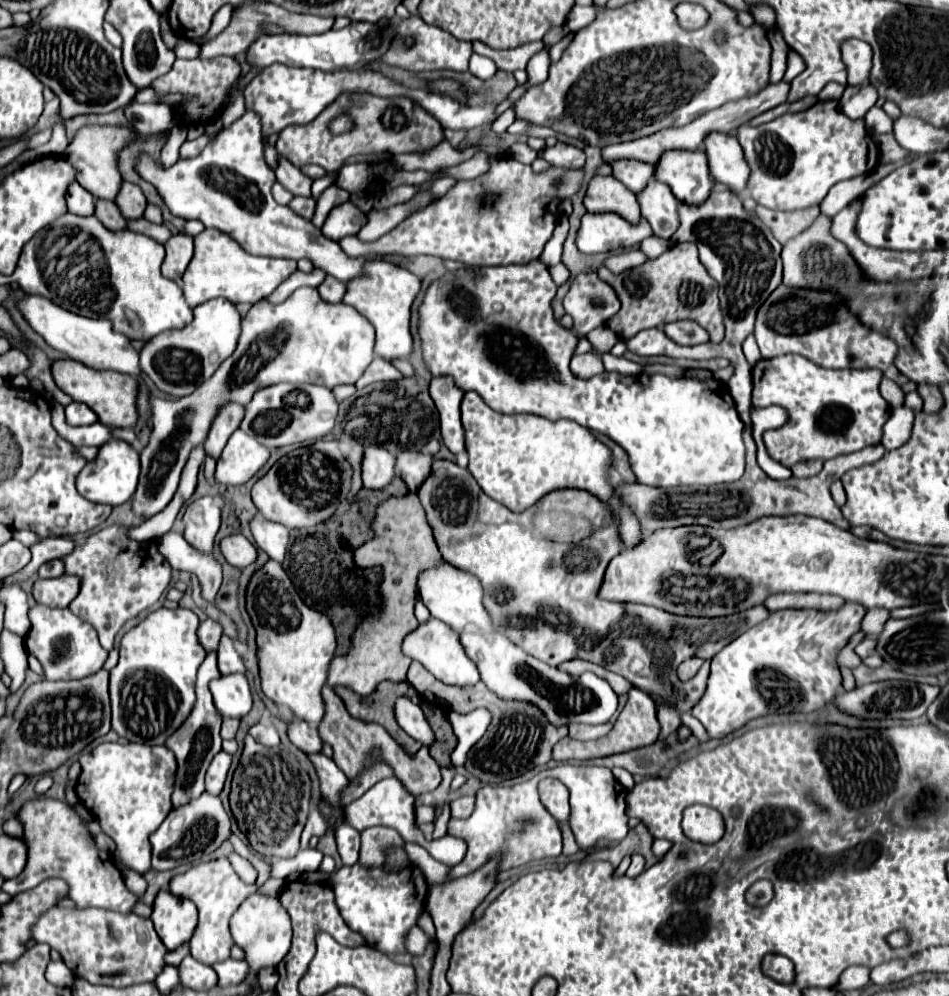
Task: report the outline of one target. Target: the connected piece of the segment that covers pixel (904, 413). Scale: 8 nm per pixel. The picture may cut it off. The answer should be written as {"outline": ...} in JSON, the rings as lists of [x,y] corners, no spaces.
{"outline":[[[901,406],[901,410],[893,410],[891,412],[891,418],[887,420],[887,424],[883,428],[883,440],[881,440],[881,444],[887,450],[899,448],[899,446],[903,446],[909,440],[915,414],[917,412],[907,410],[905,406]]]}

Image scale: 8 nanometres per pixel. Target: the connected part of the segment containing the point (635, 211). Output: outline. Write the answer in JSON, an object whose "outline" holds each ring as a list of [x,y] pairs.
{"outline":[[[595,176],[587,184],[583,204],[587,212],[617,212],[629,222],[637,222],[641,216],[635,194],[613,176]]]}

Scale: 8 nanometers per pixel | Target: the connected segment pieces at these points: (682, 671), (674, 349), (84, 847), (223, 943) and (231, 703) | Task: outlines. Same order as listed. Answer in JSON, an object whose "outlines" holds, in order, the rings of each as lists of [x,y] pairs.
{"outlines":[[[[689,658],[689,660],[681,662],[681,666],[677,666],[677,676],[679,676],[683,682],[685,682],[685,680],[691,680],[691,678],[697,674],[699,666],[701,666],[701,660],[699,660],[699,658]]],[[[649,328],[637,332],[633,338],[623,340],[627,350],[637,356],[669,356],[669,358],[687,358],[687,348],[671,342],[663,330]]],[[[33,798],[21,806],[17,820],[23,826],[27,866],[18,877],[4,882],[3,892],[15,896],[35,888],[47,878],[63,878],[69,884],[69,900],[73,900],[79,908],[95,906],[123,914],[133,910],[137,896],[127,890],[121,872],[117,866],[113,866],[113,856],[95,846],[93,834],[87,828],[87,822],[91,822],[93,816],[83,808],[81,802],[71,806],[57,798]]],[[[217,858],[217,860],[209,860],[209,862],[201,862],[197,866],[191,866],[187,872],[173,876],[169,882],[169,890],[173,894],[177,894],[179,898],[189,898],[197,906],[199,920],[197,920],[197,930],[193,932],[193,940],[189,942],[191,956],[207,966],[211,966],[213,962],[227,960],[229,950],[233,946],[233,938],[229,932],[229,918],[241,906],[241,902],[257,890],[257,886],[245,884],[237,876],[237,872],[233,870],[233,866],[229,864],[227,858]]],[[[227,674],[211,680],[209,690],[221,716],[243,718],[251,710],[251,690],[245,674]]]]}

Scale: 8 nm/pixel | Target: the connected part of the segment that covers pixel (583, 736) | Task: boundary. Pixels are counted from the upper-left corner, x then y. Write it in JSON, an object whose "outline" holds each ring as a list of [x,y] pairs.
{"outline":[[[612,723],[589,726],[589,724],[569,724],[569,736],[579,741],[596,740],[609,733]]]}

